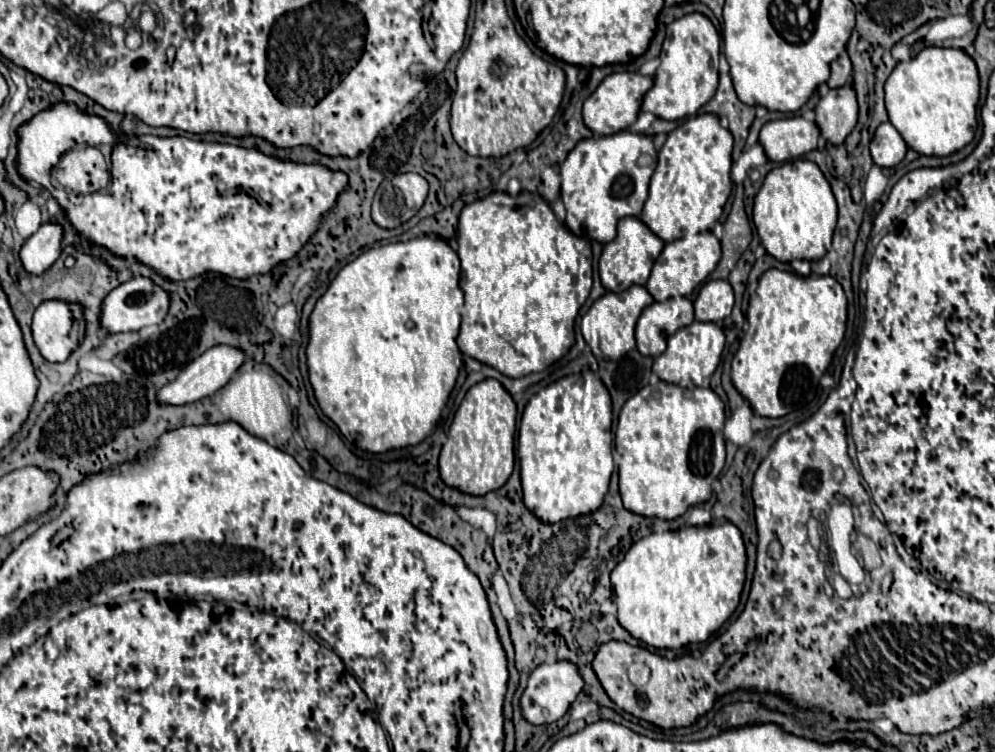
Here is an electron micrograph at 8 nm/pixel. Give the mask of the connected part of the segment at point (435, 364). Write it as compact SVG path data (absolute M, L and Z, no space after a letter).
M413 238L407 242L393 242L379 248L365 250L359 258L349 262L337 278L331 282L327 292L319 298L313 308L309 320L309 346L307 346L307 366L309 366L309 380L315 390L315 398L321 410L339 426L343 436L351 436L357 446L369 452L385 452L393 448L405 448L419 444L433 428L433 424L441 418L441 410L455 386L457 372L461 366L461 350L457 348L457 334L459 334L459 314L463 306L463 292L459 290L459 256L455 250L441 238Z

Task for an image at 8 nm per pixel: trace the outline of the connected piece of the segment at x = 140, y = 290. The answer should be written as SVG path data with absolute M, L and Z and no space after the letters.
M137 276L109 292L109 298L105 298L103 306L103 326L107 326L111 332L131 332L151 324L161 324L169 312L169 304L171 304L171 292L155 284L151 278Z

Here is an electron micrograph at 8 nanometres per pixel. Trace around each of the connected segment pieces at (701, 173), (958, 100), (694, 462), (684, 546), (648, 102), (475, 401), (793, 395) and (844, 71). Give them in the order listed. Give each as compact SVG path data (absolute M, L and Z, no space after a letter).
M697 114L677 126L673 132L667 134L663 148L659 150L659 162L651 176L649 184L649 198L643 206L641 220L665 242L673 238L681 238L683 232L705 232L713 230L715 222L719 220L723 206L731 194L731 150L733 150L733 136L725 130L717 118L717 114Z
M929 46L917 52L913 58L899 62L885 82L885 106L891 124L897 128L901 138L919 154L927 156L949 156L955 150L969 144L977 130L977 100L979 100L979 78L977 66L963 50Z
M659 380L631 396L621 408L613 438L613 458L619 470L619 490L625 508L641 516L677 518L685 514L689 506L709 500L711 482L721 474L725 464L723 422L725 404L711 388L695 388L691 392Z
M725 520L723 524L707 524L707 526L681 526L679 530L667 530L661 534L649 534L641 540L637 540L625 554L625 558L613 568L611 572L611 586L613 586L613 600L619 608L619 624L631 632L631 636L643 640L649 646L655 648L681 648L685 644L691 642L703 642L707 640L715 630L719 630L723 626L723 622L735 612L735 608L739 606L739 598L741 598L741 590L745 584L745 562L747 562L747 552L745 552L745 544L743 544L743 534L741 530L731 524L729 520Z
M691 12L673 20L667 26L655 84L643 98L643 110L665 120L681 120L697 114L697 110L713 96L713 90L717 90L719 52L719 34L705 14Z
M487 378L471 386L455 412L447 442L441 448L439 472L443 482L475 496L501 488L515 464L515 420L517 406L499 380Z
M769 268L749 300L747 332L731 364L733 386L757 414L777 418L807 404L843 340L847 298L833 276L799 276Z
M843 50L843 52L841 52L841 56L839 56L837 60L833 60L833 62L831 62L831 76L829 76L827 84L829 84L831 88L843 86L843 84L849 80L849 76L851 76L851 70L853 70L853 66L851 66L851 60L849 60L847 52Z

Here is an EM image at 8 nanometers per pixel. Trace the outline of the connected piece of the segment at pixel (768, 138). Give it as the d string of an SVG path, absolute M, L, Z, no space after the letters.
M791 116L771 120L761 128L759 142L765 154L773 162L789 162L805 152L811 152L819 144L821 130L817 122L809 122L803 116Z

